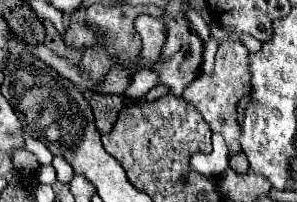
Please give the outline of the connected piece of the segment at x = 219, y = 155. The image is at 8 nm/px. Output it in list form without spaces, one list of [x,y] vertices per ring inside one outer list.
[[[212,135],[212,155],[204,155],[204,153],[198,153],[198,155],[192,155],[190,159],[190,167],[202,175],[222,175],[226,169],[228,169],[228,145],[224,143],[224,137],[222,135]]]

